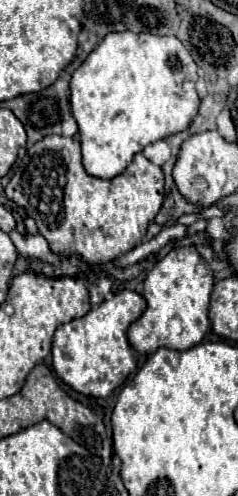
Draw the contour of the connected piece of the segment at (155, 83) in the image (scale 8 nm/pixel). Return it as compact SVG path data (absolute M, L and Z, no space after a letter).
M121 31L121 33L109 33L99 45L97 49L93 49L89 53L89 57L81 63L81 67L73 73L71 77L71 111L73 111L73 117L79 125L79 141L81 141L81 153L83 153L83 165L85 165L85 171L93 177L99 177L99 179L113 179L115 175L123 173L125 167L131 163L133 155L143 151L149 143L155 143L159 139L165 139L169 135L175 135L179 131L185 131L193 117L197 115L197 107L199 107L199 95L197 95L197 65L193 61L193 57L189 55L189 51L185 49L185 45L181 41L177 41L177 37L173 35L151 35L151 33L133 33L133 31Z

